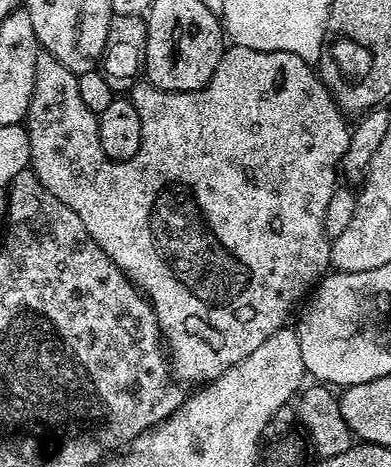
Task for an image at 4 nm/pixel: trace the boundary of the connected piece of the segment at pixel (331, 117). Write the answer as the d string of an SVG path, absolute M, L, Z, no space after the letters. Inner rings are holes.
M232 45L224 49L213 76L199 90L179 90L179 98L171 98L172 90L147 94L147 142L141 142L143 154L128 160L131 163L131 174L99 174L99 166L103 166L105 157L105 152L101 152L99 119L93 112L89 112L89 108L85 108L77 89L78 79L79 75L69 72L69 68L65 68L57 56L40 49L37 72L33 72L33 96L25 119L31 145L30 169L35 171L41 184L49 188L57 200L61 200L61 204L73 208L73 212L81 216L85 232L93 236L105 256L109 256L109 260L123 270L123 275L147 295L147 301L159 321L160 335L169 351L172 375L183 384L211 382L221 376L221 372L233 368L233 364L245 360L245 356L252 354L260 344L265 344L273 332L284 329L286 322L283 321L290 316L295 301L299 297L302 299L328 273L331 244L325 229L327 209L337 189L335 174L337 178L339 161L349 146L352 127L343 120L344 113L326 86L320 82L312 63L301 60L301 56L293 56L293 52L257 52L253 48Z

